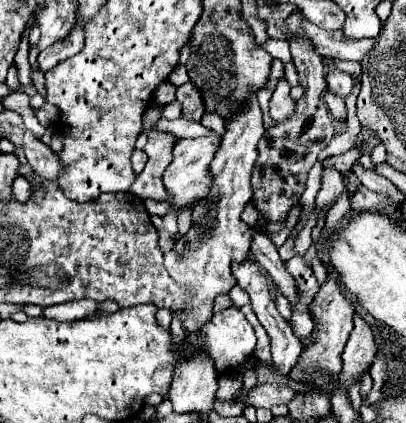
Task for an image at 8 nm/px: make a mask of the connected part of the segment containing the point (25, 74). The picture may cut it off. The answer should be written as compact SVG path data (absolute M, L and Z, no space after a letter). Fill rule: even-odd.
M27 28L24 34L22 34L22 40L20 40L20 48L18 48L18 54L16 54L16 62L18 62L18 78L24 86L30 86L32 84L32 78L30 78L30 60L29 60L29 33L30 29Z

